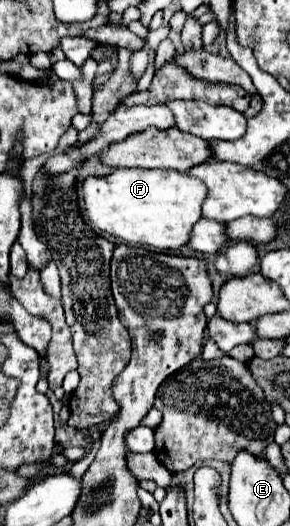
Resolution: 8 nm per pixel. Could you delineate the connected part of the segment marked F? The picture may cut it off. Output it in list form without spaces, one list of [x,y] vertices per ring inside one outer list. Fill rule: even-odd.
[[[115,169],[103,177],[89,175],[79,183],[77,191],[91,229],[123,239],[129,246],[150,246],[160,251],[175,251],[187,243],[191,225],[201,219],[201,203],[207,195],[207,187],[201,181],[195,181],[193,177],[171,169]]]

